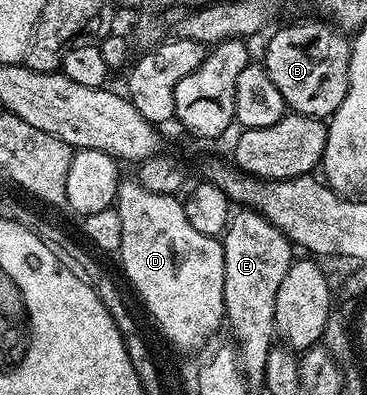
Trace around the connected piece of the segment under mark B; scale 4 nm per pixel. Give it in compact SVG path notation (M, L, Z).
M319 20L284 25L266 44L264 67L291 113L329 118L348 94L350 40L337 27Z

